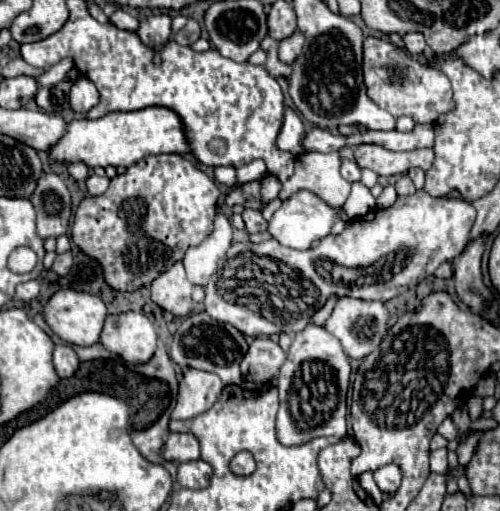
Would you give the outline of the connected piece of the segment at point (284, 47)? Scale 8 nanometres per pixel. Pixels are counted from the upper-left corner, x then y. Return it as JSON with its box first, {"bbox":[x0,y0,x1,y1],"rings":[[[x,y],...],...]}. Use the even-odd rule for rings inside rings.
{"bbox":[278,30,304,64],"rings":[[[296,30],[290,38],[284,38],[280,42],[280,52],[278,52],[280,60],[286,64],[292,64],[294,58],[298,58],[298,54],[302,52],[302,42],[304,42],[304,38],[302,38],[300,30]]]}

